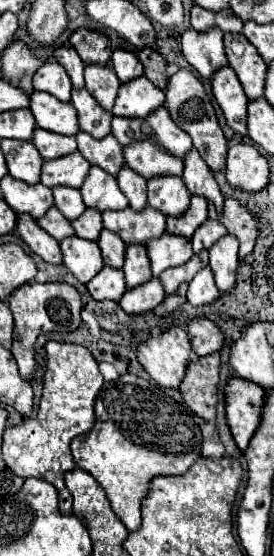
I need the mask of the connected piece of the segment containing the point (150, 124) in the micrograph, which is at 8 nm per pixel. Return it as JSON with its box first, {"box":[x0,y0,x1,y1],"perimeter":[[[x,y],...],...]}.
{"box":[112,106,192,158],"perimeter":[[[164,106],[156,108],[148,118],[118,118],[112,120],[112,134],[122,146],[136,140],[152,140],[162,144],[170,154],[184,158],[186,150],[192,148],[192,138],[174,124]]]}

